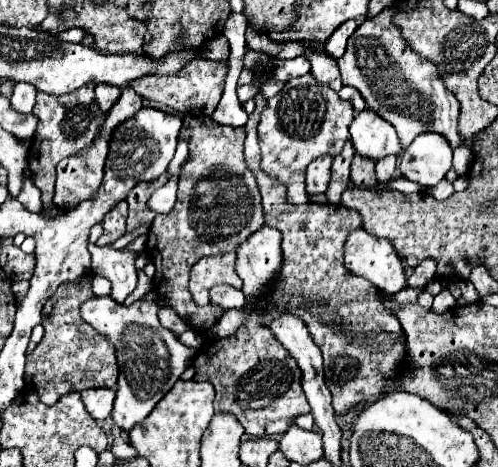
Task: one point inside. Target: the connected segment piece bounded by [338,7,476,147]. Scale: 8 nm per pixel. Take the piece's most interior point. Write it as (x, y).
(405, 89)

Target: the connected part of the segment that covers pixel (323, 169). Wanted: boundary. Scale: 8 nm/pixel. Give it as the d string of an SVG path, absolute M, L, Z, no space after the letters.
M324 155L322 159L310 163L308 171L306 171L306 191L310 197L324 193L330 181L330 165L332 165L332 157Z

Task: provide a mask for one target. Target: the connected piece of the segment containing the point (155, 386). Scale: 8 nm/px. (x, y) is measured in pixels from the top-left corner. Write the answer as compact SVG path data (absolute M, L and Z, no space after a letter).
M150 291L144 299L134 301L128 307L114 303L110 297L94 297L82 303L82 319L116 347L120 377L112 419L124 433L130 433L134 425L142 423L150 415L156 403L172 389L196 355L194 349L182 345L170 329L160 325L156 297L158 293Z

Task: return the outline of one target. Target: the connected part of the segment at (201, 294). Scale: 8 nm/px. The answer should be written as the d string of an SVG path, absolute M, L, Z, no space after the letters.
M224 253L216 257L204 257L191 268L189 291L194 303L208 305L210 303L208 291L214 285L228 283L236 289L242 289L242 279L238 279L234 271L234 261L236 261L234 253Z

